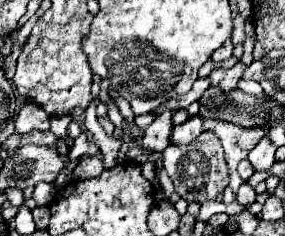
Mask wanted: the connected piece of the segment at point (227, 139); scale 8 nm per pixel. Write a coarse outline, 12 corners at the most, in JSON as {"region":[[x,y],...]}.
{"region":[[204,119],[226,151],[230,187],[242,185],[236,165],[266,135],[226,121]]}

